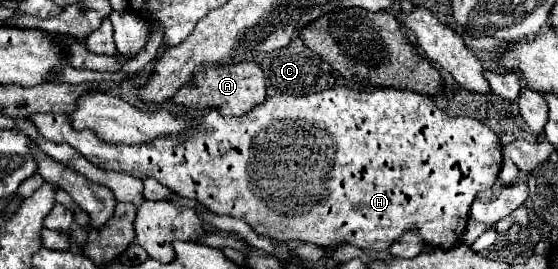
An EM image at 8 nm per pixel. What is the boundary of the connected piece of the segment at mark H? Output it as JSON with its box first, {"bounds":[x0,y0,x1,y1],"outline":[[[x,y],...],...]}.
{"bounds":[29,66,501,250],"outline":[[[327,66],[327,88],[323,92],[315,92],[315,94],[307,94],[307,96],[287,96],[287,94],[277,94],[277,96],[269,96],[265,102],[257,104],[249,114],[239,116],[239,118],[227,118],[221,116],[217,110],[211,110],[207,114],[201,116],[197,128],[189,130],[185,136],[173,136],[173,138],[159,138],[147,144],[113,144],[113,142],[105,142],[101,140],[95,132],[85,130],[75,130],[69,122],[69,116],[65,114],[33,114],[29,118],[33,122],[33,126],[37,128],[37,132],[41,136],[45,136],[45,140],[51,142],[67,142],[69,146],[73,146],[75,150],[79,150],[89,162],[93,162],[95,166],[103,168],[103,170],[115,170],[115,172],[125,172],[137,178],[155,178],[157,182],[161,182],[163,186],[171,188],[177,196],[183,198],[191,198],[197,200],[199,204],[203,204],[207,210],[215,212],[215,214],[227,214],[233,218],[241,218],[245,220],[257,234],[275,238],[275,240],[301,240],[301,242],[311,242],[317,246],[325,246],[325,248],[333,248],[341,242],[353,244],[357,248],[369,248],[369,250],[385,250],[389,248],[405,230],[417,228],[421,238],[429,244],[435,244],[443,250],[453,248],[457,242],[461,242],[467,220],[469,220],[469,206],[473,202],[473,198],[479,192],[489,190],[495,180],[497,174],[501,170],[501,142],[499,136],[485,126],[483,122],[475,120],[475,118],[467,118],[467,116],[447,116],[443,110],[439,110],[435,106],[435,102],[429,96],[423,94],[407,94],[407,96],[389,96],[389,88],[359,88],[355,86],[351,80],[345,80],[345,76],[339,76],[339,72],[333,72],[333,68]]]}

